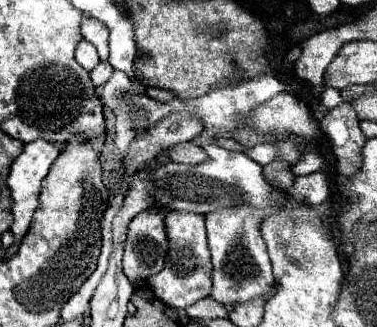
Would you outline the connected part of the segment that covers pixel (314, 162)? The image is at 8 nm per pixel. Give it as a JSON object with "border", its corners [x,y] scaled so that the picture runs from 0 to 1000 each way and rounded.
{"border":[[[804,450],[804,480],[793,498],[782,498],[772,517],[777,529],[793,541],[793,535],[825,535],[836,523],[851,523],[862,511],[862,486],[851,474],[836,474],[830,462],[814,462]]]}

